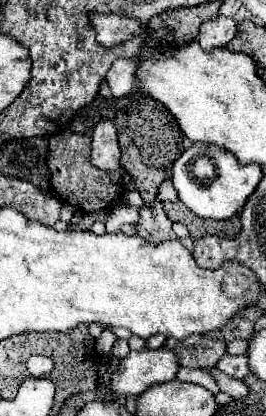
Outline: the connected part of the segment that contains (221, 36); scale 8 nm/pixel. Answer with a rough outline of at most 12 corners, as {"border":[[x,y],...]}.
{"border":[[226,16],[200,26],[204,50],[224,48],[236,36],[236,22]]}

